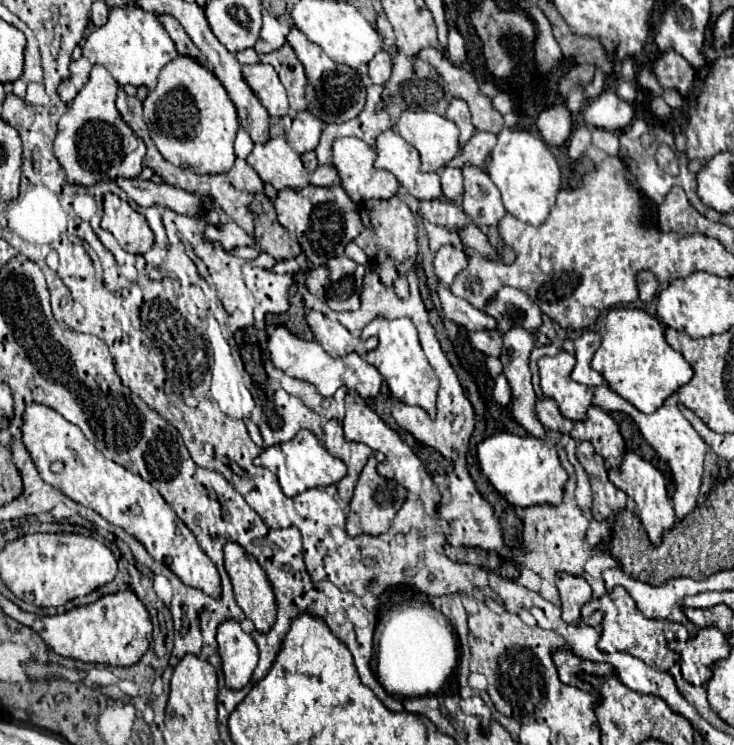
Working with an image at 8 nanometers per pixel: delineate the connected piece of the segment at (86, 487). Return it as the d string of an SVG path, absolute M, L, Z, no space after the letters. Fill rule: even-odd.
M26 404L22 438L44 482L60 488L72 500L92 508L104 520L126 530L130 536L142 542L146 552L156 562L166 564L186 586L198 588L212 598L222 596L220 574L216 566L202 552L194 534L176 516L176 512L172 512L154 486L150 486L138 474L132 474L120 464L104 458L104 454L96 450L90 440L86 440L78 426L70 424L48 406Z

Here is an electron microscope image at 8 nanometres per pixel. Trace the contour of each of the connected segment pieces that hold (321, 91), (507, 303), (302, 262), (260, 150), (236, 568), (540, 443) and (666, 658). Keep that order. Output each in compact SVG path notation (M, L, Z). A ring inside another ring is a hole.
M296 26L290 28L288 34L288 44L294 48L298 60L304 64L306 68L306 76L308 76L308 110L318 116L320 120L324 120L326 124L330 122L346 122L354 116L358 116L358 112L364 108L366 102L366 90L360 84L360 76L348 68L346 64L338 64L334 60L330 60L320 46L312 44Z
M502 286L492 298L488 298L484 312L492 316L500 332L508 332L514 326L524 330L536 330L542 324L542 312L522 290Z
M300 254L300 256L296 256L296 258L278 262L268 271L275 274L292 274L294 277L295 272L306 270L306 268L308 268L308 264L306 264L306 256L304 256L304 254Z
M284 136L268 140L264 146L256 144L246 160L262 182L270 182L276 190L302 190L310 186L310 172L302 166L300 154L296 154Z
M230 544L224 548L224 558L226 558L226 572L232 580L234 586L234 596L238 606L244 610L244 614L254 622L256 630L260 634L266 634L272 630L274 622L276 622L276 614L278 614L278 604L276 604L276 596L272 590L272 582L268 580L264 568L256 562L254 556L250 556L244 548L240 548L238 544Z
M500 432L486 438L478 446L478 462L484 476L498 490L498 494L516 508L530 506L558 506L562 502L562 488L568 474L560 466L558 452L548 440L538 440L532 436L518 436L510 432Z
M616 586L612 592L604 594L602 598L596 600L598 610L604 612L602 620L602 636L598 642L598 648L602 652L628 652L634 658L642 660L646 666L658 668L658 670L668 670L678 662L678 654L668 648L669 642L675 639L675 628L668 620L650 620L644 618L634 600L628 596L628 592L622 586Z

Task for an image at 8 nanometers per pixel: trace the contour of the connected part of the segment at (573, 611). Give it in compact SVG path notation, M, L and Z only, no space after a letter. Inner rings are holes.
M560 572L556 576L556 586L562 600L562 618L568 624L580 624L580 608L590 600L590 584L582 576Z

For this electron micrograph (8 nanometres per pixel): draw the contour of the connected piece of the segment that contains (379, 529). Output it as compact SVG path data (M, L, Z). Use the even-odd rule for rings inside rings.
M372 454L360 474L360 480L356 484L354 496L350 500L350 514L348 514L348 522L346 522L346 532L348 536L358 536L358 534L382 534L388 530L388 526L392 524L396 512L400 510L400 506L406 500L406 490L402 486L398 486L394 480L386 480L376 472L376 464L378 464L378 456Z

